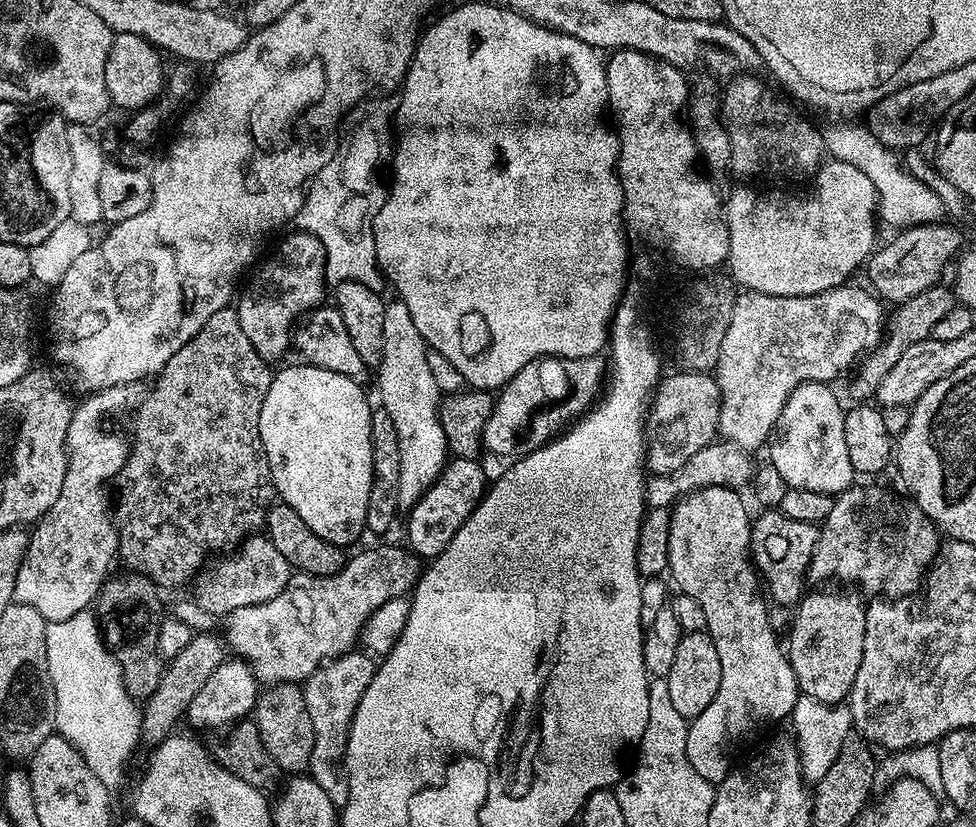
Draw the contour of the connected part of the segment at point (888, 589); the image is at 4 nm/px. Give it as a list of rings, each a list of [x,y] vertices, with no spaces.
[[[860,484],[847,488],[832,501],[832,509],[824,523],[819,525],[820,537],[808,567],[807,579],[845,580],[861,593],[872,598],[908,598],[921,587],[926,569],[937,559],[942,548],[942,536],[932,519],[923,512],[915,500],[907,495],[895,496],[888,488],[876,484]]]

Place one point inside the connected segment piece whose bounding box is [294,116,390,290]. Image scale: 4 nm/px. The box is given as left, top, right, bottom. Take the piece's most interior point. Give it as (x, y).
(340, 203)

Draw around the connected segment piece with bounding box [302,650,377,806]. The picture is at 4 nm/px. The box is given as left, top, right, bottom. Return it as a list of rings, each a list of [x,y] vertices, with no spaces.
[[[353,650],[344,656],[327,660],[302,684],[306,710],[310,710],[310,722],[314,722],[314,750],[310,754],[307,771],[312,780],[318,782],[318,786],[322,786],[326,794],[330,794],[330,798],[337,806],[343,806],[348,800],[344,751],[348,749],[348,735],[352,719],[358,710],[358,702],[362,702],[362,694],[366,694],[366,686],[370,686],[377,669],[377,665],[374,660],[372,664],[371,659],[373,660],[373,657],[363,651]]]

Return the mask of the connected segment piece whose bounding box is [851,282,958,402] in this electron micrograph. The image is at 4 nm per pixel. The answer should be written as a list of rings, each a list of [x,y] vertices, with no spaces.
[[[944,282],[936,283],[930,286],[929,289],[923,290],[920,294],[915,294],[904,303],[897,303],[891,309],[880,343],[859,361],[858,367],[851,377],[851,379],[853,378],[853,401],[864,402],[869,398],[875,397],[882,378],[886,378],[886,374],[890,374],[890,369],[893,368],[894,362],[898,362],[898,358],[902,358],[902,354],[906,354],[906,350],[910,350],[910,346],[914,346],[914,342],[922,342],[929,339],[935,324],[941,318],[944,318],[946,314],[950,314],[950,310],[957,308],[958,301],[955,291],[949,285],[947,288],[945,284]]]

